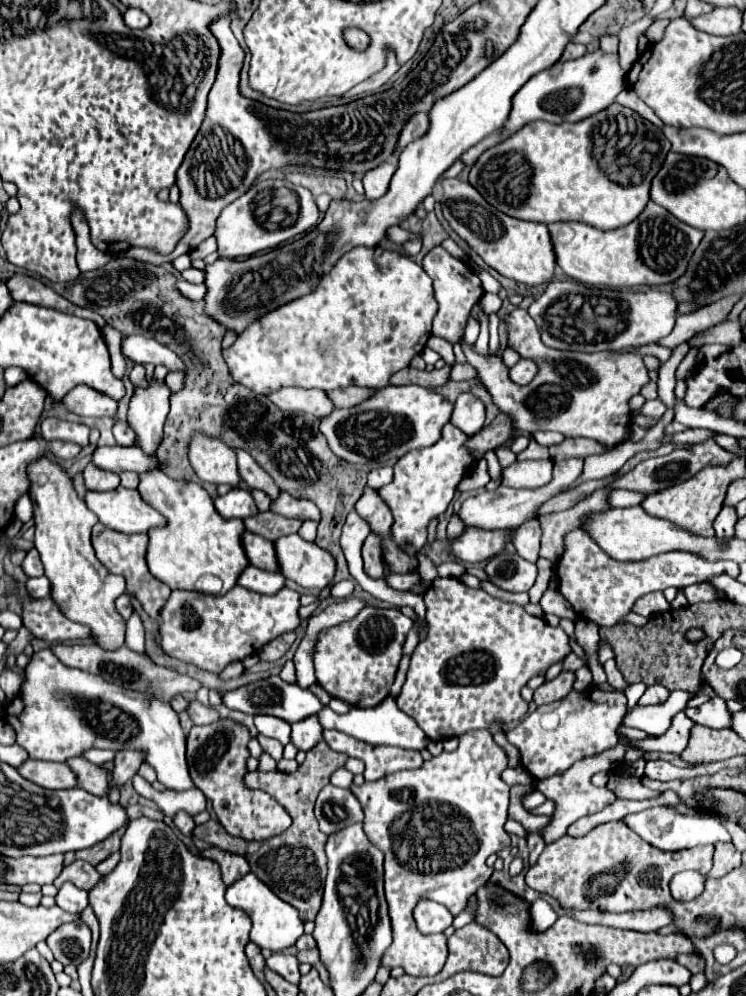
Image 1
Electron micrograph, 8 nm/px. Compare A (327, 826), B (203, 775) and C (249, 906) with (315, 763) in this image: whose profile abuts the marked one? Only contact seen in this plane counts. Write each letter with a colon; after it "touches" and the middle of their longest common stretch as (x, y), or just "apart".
A: touches (314, 812)
B: touches (275, 800)
C: touches (278, 896)

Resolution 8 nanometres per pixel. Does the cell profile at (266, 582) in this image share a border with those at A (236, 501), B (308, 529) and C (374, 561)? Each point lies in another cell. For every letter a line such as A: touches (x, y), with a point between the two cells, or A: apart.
A: apart
B: apart
C: apart

